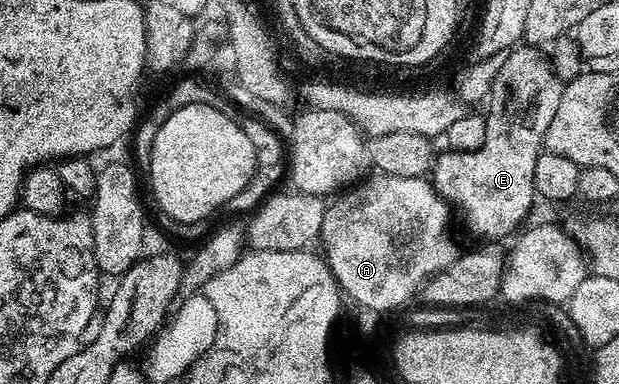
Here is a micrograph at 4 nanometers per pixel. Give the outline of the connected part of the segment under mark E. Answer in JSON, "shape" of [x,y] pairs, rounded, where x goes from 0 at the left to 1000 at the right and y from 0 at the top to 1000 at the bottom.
{"shape":[[[855,115],[829,122],[816,143],[808,188],[798,201],[788,258],[792,297],[784,299],[785,362],[779,383],[759,398],[714,396],[703,409],[698,440],[701,490],[721,526],[735,539],[746,536],[761,599],[785,620],[779,625],[811,625],[805,620],[827,607],[843,576],[850,578],[858,565],[866,536],[859,453],[869,404],[879,391],[885,323],[892,323],[892,302],[898,302],[898,281],[905,281],[910,221],[889,174],[889,154],[871,122]]]}

